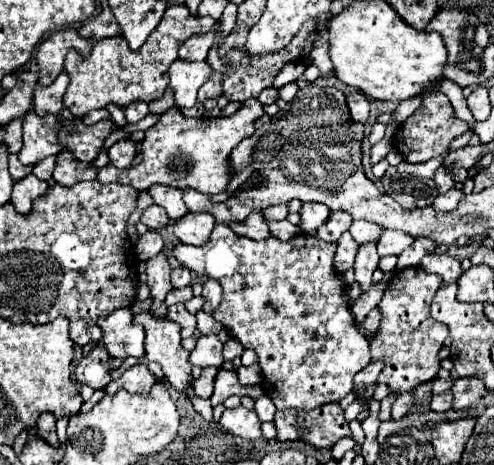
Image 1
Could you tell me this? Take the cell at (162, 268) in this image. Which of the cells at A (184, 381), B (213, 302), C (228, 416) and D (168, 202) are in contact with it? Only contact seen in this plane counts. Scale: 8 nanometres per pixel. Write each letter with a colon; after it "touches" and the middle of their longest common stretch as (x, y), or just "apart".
A: touches (155, 317)
B: apart
C: apart
D: apart

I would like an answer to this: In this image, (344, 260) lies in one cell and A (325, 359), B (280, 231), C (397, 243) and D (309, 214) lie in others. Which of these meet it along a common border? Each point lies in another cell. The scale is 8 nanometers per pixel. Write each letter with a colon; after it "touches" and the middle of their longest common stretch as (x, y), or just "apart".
A: touches (333, 260)
B: apart
C: apart
D: apart

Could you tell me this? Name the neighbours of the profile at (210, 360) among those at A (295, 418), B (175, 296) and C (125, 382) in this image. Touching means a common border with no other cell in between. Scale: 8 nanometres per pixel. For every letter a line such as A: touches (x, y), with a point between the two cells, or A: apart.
A: apart
B: apart
C: apart

